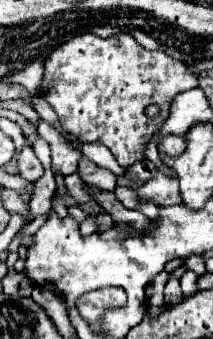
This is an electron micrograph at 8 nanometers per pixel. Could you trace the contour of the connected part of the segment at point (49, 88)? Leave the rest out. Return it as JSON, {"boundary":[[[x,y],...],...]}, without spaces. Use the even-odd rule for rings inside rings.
{"boundary":[[[127,33],[113,35],[113,37],[97,37],[97,35],[81,35],[73,37],[67,43],[59,45],[47,59],[45,59],[45,77],[41,85],[41,95],[49,101],[49,105],[55,109],[61,127],[75,135],[79,141],[89,143],[101,143],[105,145],[117,159],[121,167],[129,167],[135,161],[143,159],[143,149],[157,127],[165,123],[169,117],[169,107],[175,95],[181,91],[197,87],[197,77],[187,71],[187,67],[171,59],[169,55],[161,51],[147,51],[143,49],[133,37]],[[159,105],[161,113],[155,119],[149,119],[145,115],[145,107]]]}

